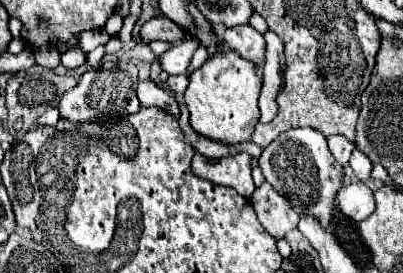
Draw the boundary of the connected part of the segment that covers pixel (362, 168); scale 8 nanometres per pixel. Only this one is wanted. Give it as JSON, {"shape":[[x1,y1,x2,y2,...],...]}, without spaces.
{"shape":[[355,149,353,151,349,164,359,180,366,181,370,179,372,170,371,161,360,150]]}

